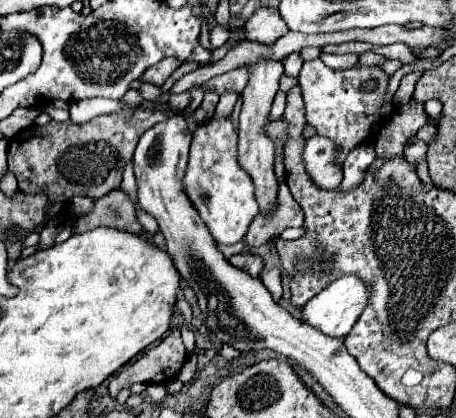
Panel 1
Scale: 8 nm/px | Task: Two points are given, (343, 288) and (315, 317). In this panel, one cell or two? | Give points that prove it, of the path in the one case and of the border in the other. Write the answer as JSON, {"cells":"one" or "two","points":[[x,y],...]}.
{"cells":"one","points":[[328,303]]}

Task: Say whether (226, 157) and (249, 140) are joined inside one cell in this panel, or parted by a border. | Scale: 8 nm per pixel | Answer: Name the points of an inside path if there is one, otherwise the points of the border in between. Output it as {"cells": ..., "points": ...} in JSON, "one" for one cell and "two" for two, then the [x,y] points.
{"cells":"two","points":[[238,135],[238,163],[248,173],[254,184],[255,198],[260,208],[259,214]]}

